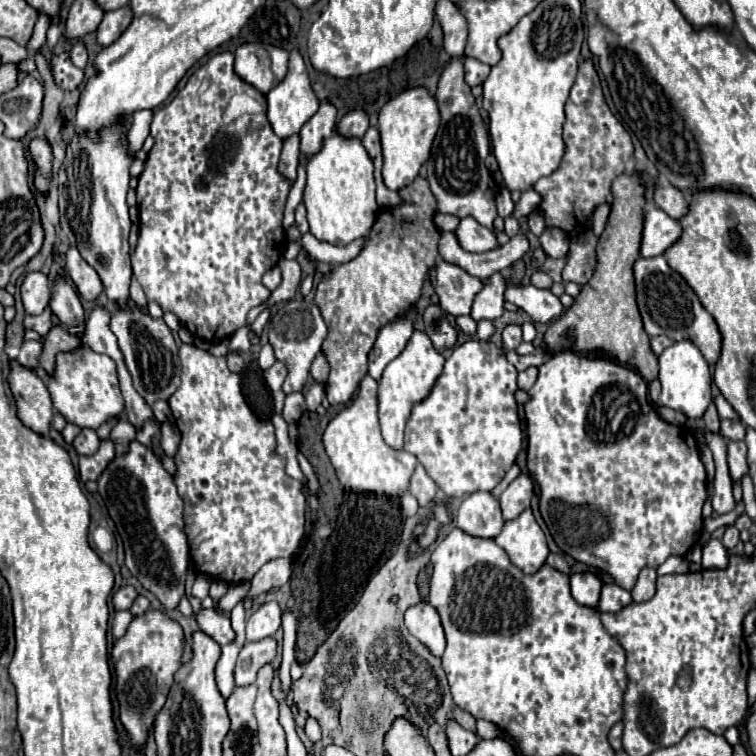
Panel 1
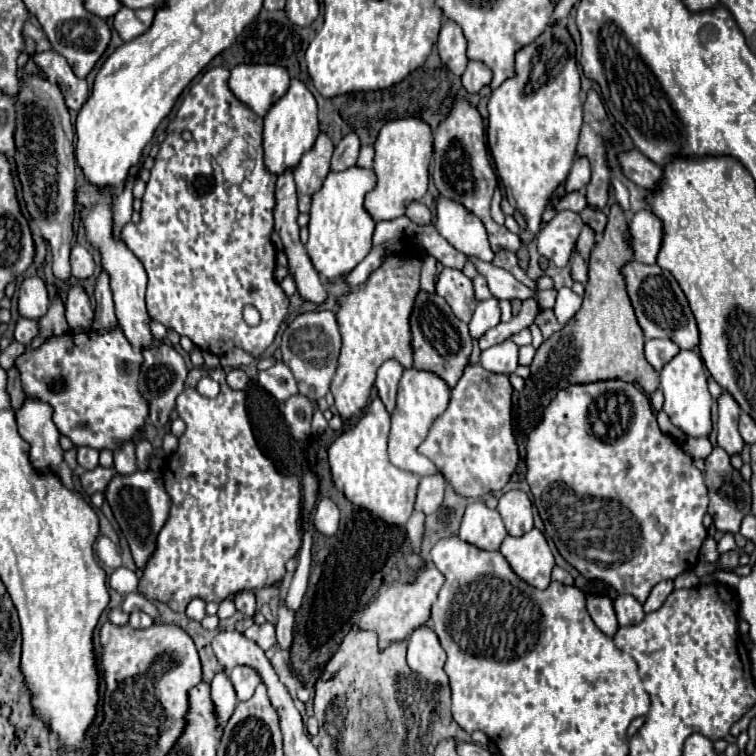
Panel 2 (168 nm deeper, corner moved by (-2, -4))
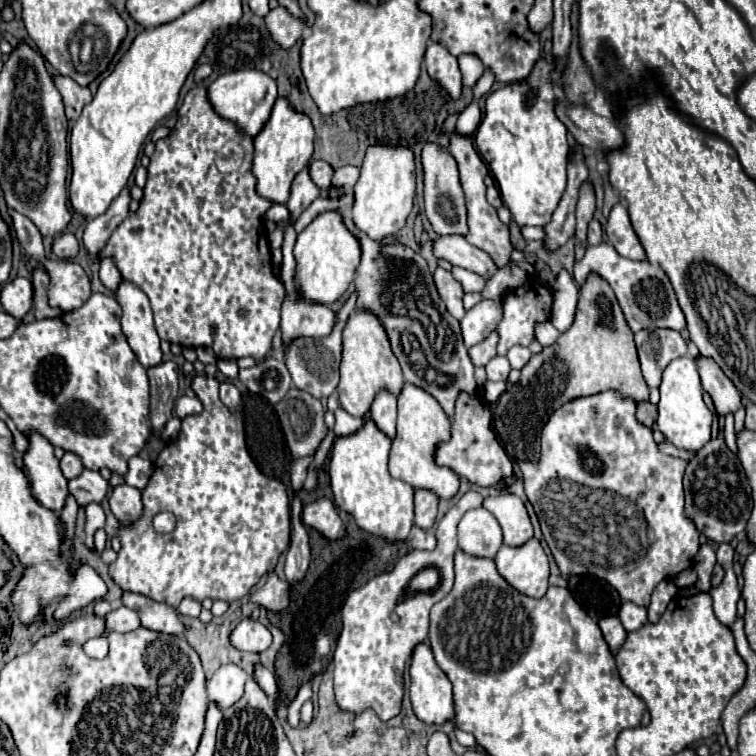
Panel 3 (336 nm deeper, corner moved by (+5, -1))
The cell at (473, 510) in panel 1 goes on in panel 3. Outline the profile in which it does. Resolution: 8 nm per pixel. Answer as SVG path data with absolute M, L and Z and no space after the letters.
M484 507L466 511L458 523L458 545L472 557L494 559L502 545L502 529L496 517Z

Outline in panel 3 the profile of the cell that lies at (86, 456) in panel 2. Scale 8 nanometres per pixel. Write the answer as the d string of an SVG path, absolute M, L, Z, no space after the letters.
M64 453L64 457L60 459L60 471L62 471L62 475L66 479L74 479L84 471L84 467L82 467L82 463L80 463L80 459L76 455Z

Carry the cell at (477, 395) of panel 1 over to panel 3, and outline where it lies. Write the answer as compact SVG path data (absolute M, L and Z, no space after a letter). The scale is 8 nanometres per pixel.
M460 395L460 399L456 401L456 419L452 419L452 437L448 443L442 443L436 449L436 463L450 467L460 477L466 477L480 487L494 487L500 481L512 477L512 463L496 441L490 421L492 413L482 395L480 401L472 399L470 395Z

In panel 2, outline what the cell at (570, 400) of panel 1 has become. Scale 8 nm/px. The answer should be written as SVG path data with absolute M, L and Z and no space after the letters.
M601 380L601 382L589 382L589 384L573 384L573 386L567 386L567 388L559 390L555 394L555 398L547 404L547 408L543 412L543 418L529 432L525 462L527 462L527 474L525 474L527 484L529 484L531 494L535 498L535 506L539 510L539 516L541 516L543 524L545 524L545 530L551 536L551 540L555 542L559 554L573 568L577 568L579 574L583 574L587 578L605 580L619 594L631 594L639 602L643 602L647 598L651 586L655 586L657 582L673 580L677 574L695 568L701 542L707 536L707 530L701 522L703 514L707 512L707 504L709 504L707 486L705 486L703 474L695 468L693 458L681 448L681 444L675 438L671 438L671 436L667 436L659 430L647 394L641 388L637 388L635 384L625 382L625 380Z

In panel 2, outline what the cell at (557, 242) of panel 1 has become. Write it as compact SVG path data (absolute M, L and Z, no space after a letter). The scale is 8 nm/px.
M571 210L557 212L555 218L549 224L545 224L537 236L539 254L553 260L559 268L567 266L581 228L583 222L577 212Z

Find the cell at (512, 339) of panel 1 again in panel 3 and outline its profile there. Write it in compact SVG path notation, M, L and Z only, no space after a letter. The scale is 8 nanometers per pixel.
M496 355L496 357L486 365L486 373L488 373L488 381L508 381L508 373L510 373L510 363L508 363L508 359Z

